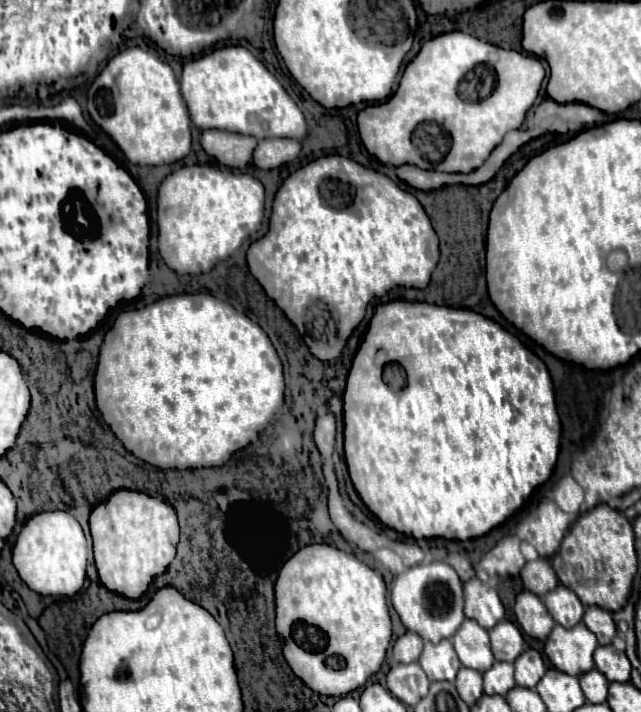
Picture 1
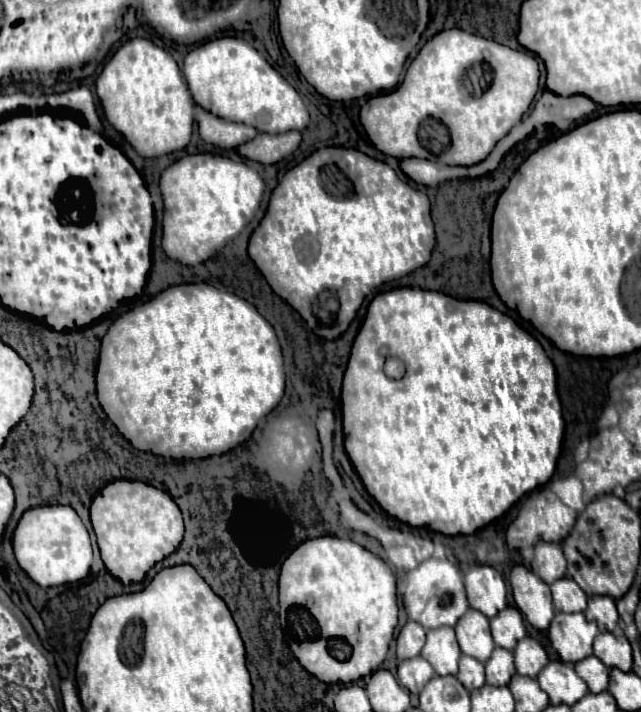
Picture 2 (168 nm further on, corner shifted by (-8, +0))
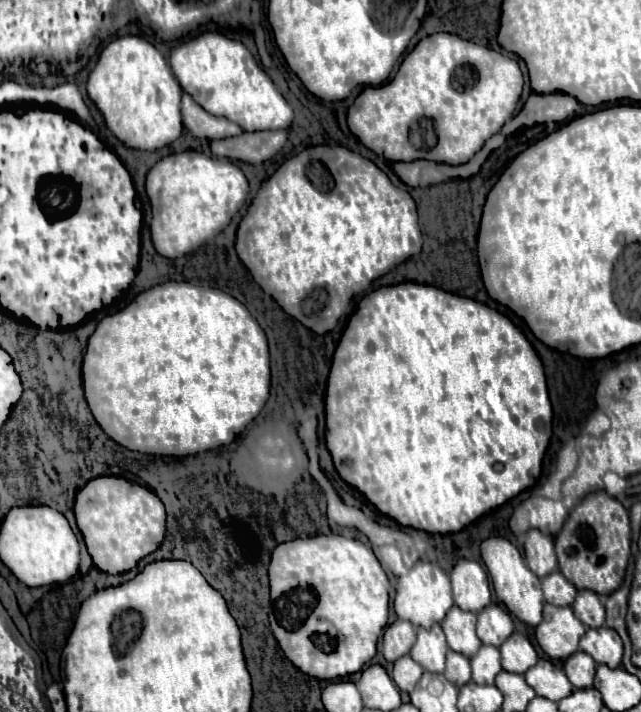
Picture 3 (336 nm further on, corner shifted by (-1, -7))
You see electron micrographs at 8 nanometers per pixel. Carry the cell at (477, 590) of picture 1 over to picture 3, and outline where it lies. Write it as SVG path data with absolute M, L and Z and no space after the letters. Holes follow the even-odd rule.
M459 559L453 565L449 579L453 585L453 601L463 611L479 613L485 605L489 605L491 589L481 563L471 559Z

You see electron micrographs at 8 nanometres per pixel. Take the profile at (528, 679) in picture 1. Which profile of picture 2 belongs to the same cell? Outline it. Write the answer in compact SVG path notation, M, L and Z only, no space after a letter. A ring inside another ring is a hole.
M524 638L514 650L514 664L520 676L536 678L538 672L548 664L548 656L546 650L534 638Z

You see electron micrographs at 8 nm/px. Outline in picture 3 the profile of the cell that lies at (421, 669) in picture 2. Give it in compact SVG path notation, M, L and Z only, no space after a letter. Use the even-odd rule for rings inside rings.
M409 655L405 657L399 657L395 663L393 663L393 681L395 685L401 689L401 691L407 691L411 693L413 687L417 685L417 681L421 679L421 665L417 665Z

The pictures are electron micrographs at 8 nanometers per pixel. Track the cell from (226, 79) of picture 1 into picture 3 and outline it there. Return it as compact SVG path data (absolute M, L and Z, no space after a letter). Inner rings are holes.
M205 31L173 47L169 63L183 91L205 111L217 117L229 117L229 121L241 125L243 131L287 129L293 121L293 109L241 41L229 39L217 31Z

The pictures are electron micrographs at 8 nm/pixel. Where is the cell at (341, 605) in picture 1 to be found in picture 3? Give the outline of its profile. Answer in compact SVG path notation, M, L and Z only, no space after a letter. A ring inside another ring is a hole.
M317 535L277 545L269 563L271 607L269 623L287 659L315 679L339 679L367 667L375 655L377 639L387 625L389 579L371 547L343 535Z

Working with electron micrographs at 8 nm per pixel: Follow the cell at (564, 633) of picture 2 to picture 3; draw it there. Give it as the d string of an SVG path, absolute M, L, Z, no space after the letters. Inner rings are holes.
M545 603L543 621L535 627L535 637L541 649L551 659L567 659L579 649L579 639L585 635L585 625L577 621L571 607L555 607Z

